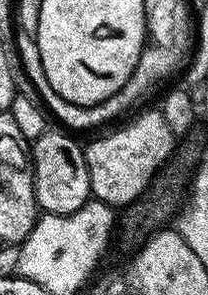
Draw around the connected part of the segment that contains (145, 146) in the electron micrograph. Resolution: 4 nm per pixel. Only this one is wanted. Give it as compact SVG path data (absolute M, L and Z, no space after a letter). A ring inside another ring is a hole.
M153 107L126 123L122 129L97 137L84 146L90 194L98 201L106 201L114 207L128 207L145 194L161 164L173 153L175 135L167 127L160 108Z

